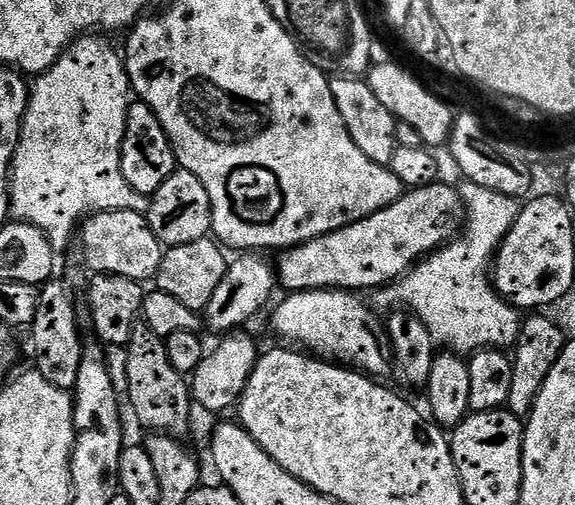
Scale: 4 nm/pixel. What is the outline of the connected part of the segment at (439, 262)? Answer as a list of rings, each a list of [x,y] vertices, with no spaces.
[[[462,180],[460,184],[461,204],[465,207],[463,222],[465,241],[454,239],[448,245],[438,249],[436,253],[430,253],[428,257],[418,261],[404,277],[396,283],[390,284],[384,290],[384,293],[386,292],[385,301],[389,307],[396,306],[400,302],[402,306],[412,309],[416,317],[423,319],[434,342],[438,346],[445,345],[441,347],[450,353],[472,355],[479,349],[505,351],[516,346],[523,317],[514,305],[510,305],[508,301],[498,295],[497,289],[493,285],[491,266],[493,258],[497,255],[497,249],[521,213],[521,205],[518,198],[499,195],[499,191],[491,191],[488,187],[479,187],[479,183]]]

